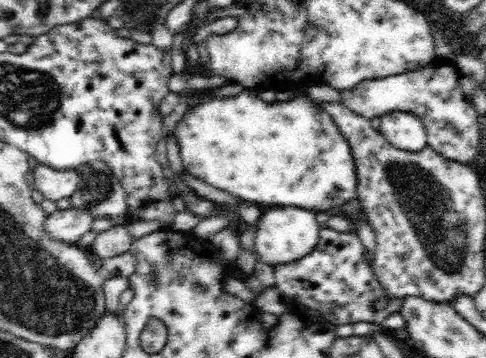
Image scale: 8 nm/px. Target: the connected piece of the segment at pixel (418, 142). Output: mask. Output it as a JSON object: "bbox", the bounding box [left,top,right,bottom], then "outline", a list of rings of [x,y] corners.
{"bbox":[379,112,428,152],"outline":[[[409,112],[384,113],[379,131],[396,149],[414,152],[428,145],[423,120]]]}

